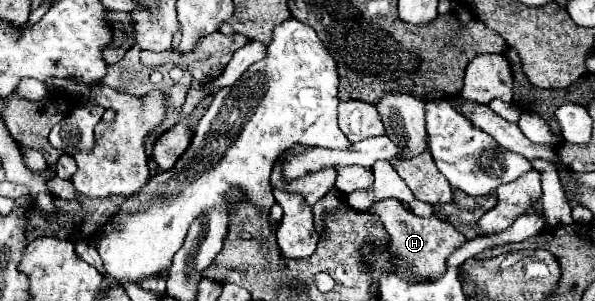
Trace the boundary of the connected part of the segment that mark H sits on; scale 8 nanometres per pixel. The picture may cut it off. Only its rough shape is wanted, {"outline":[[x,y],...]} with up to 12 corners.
{"outline":[[397,199],[375,203],[395,267],[423,281],[467,239]]}

